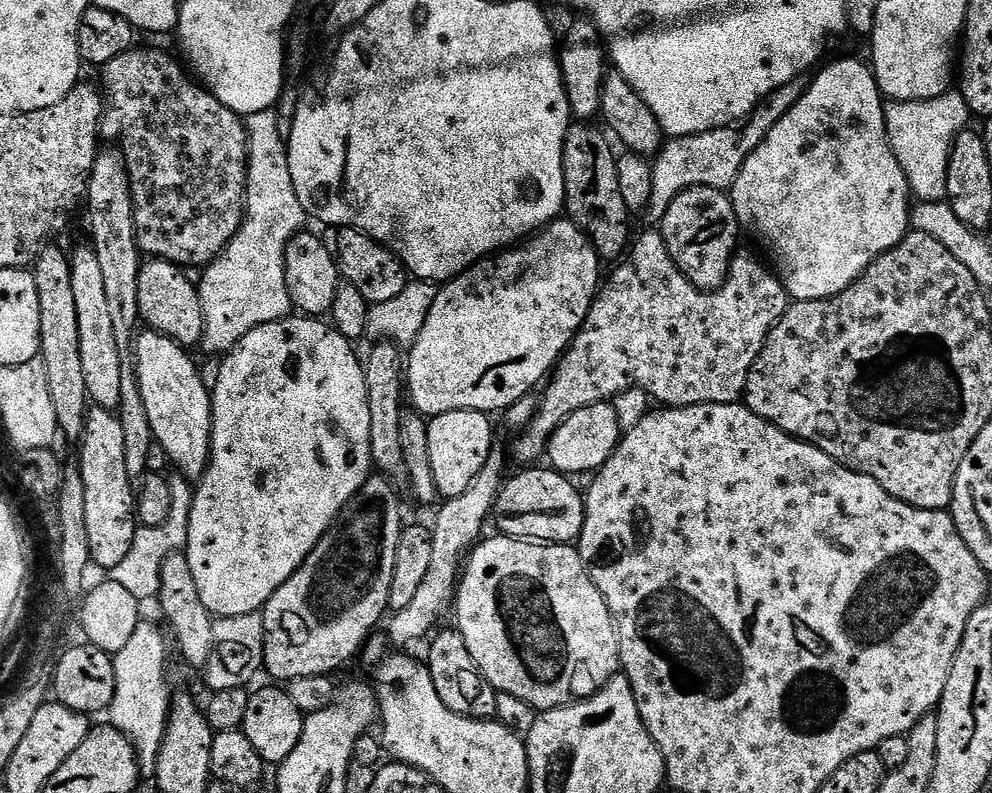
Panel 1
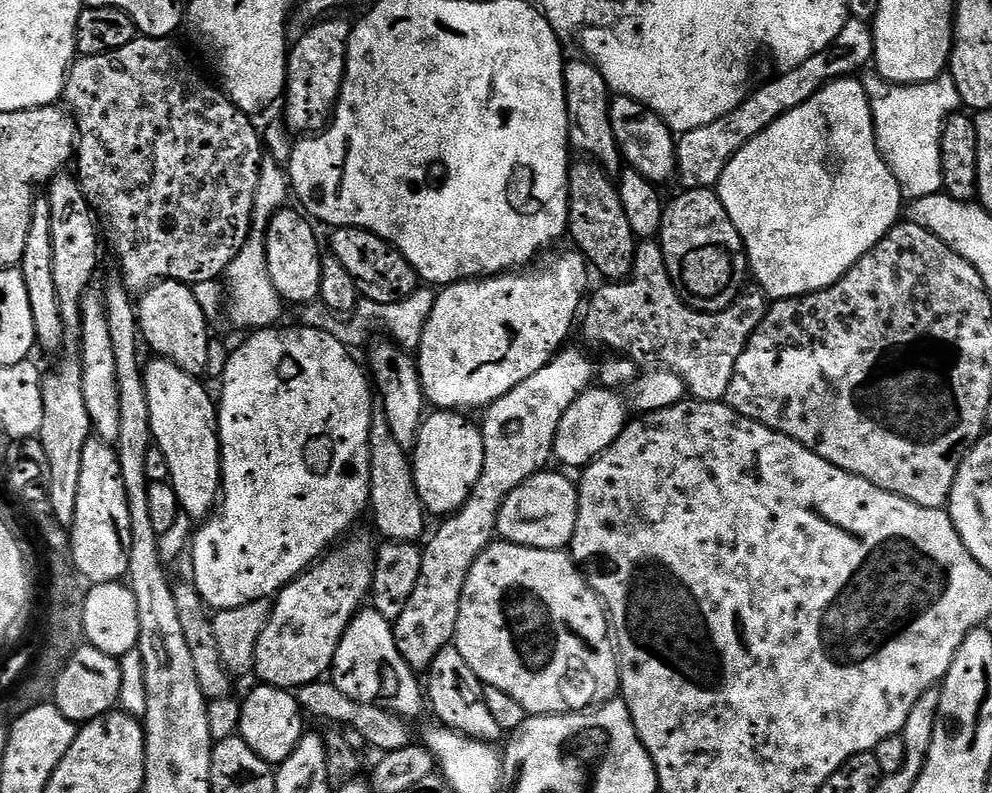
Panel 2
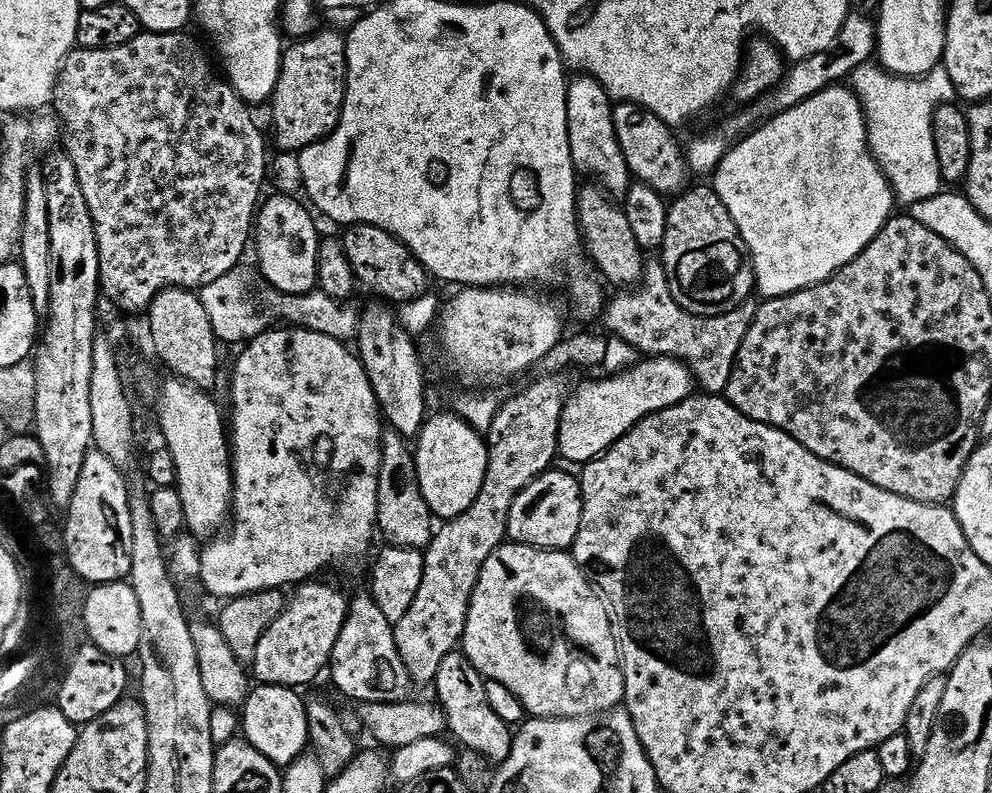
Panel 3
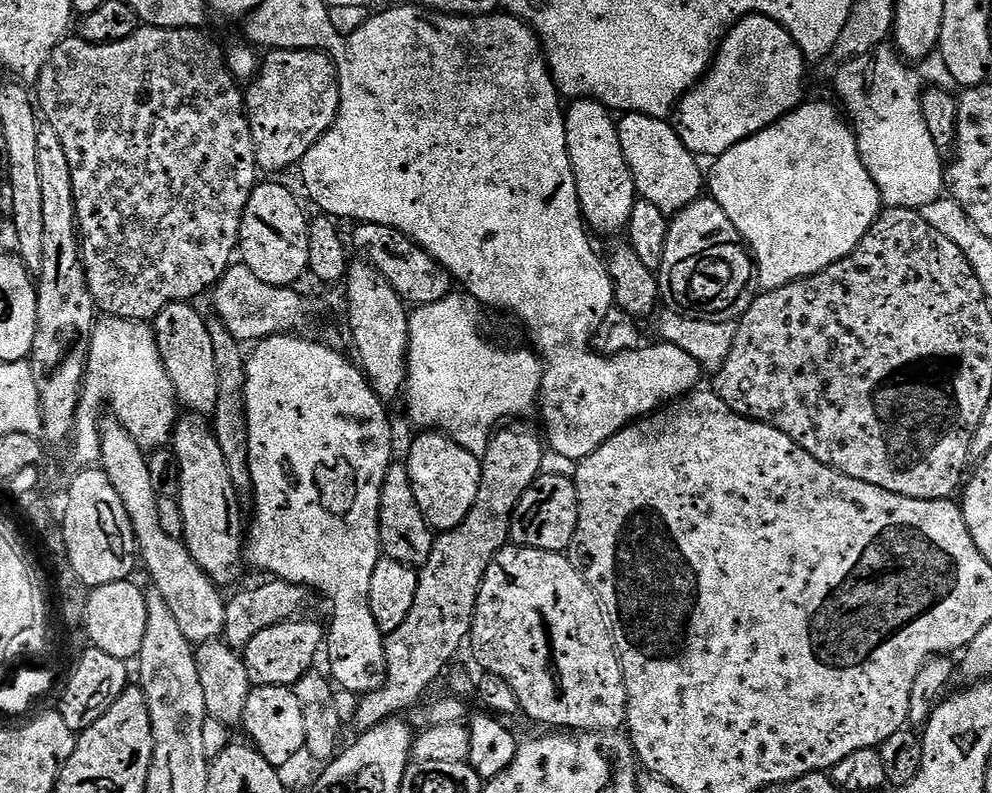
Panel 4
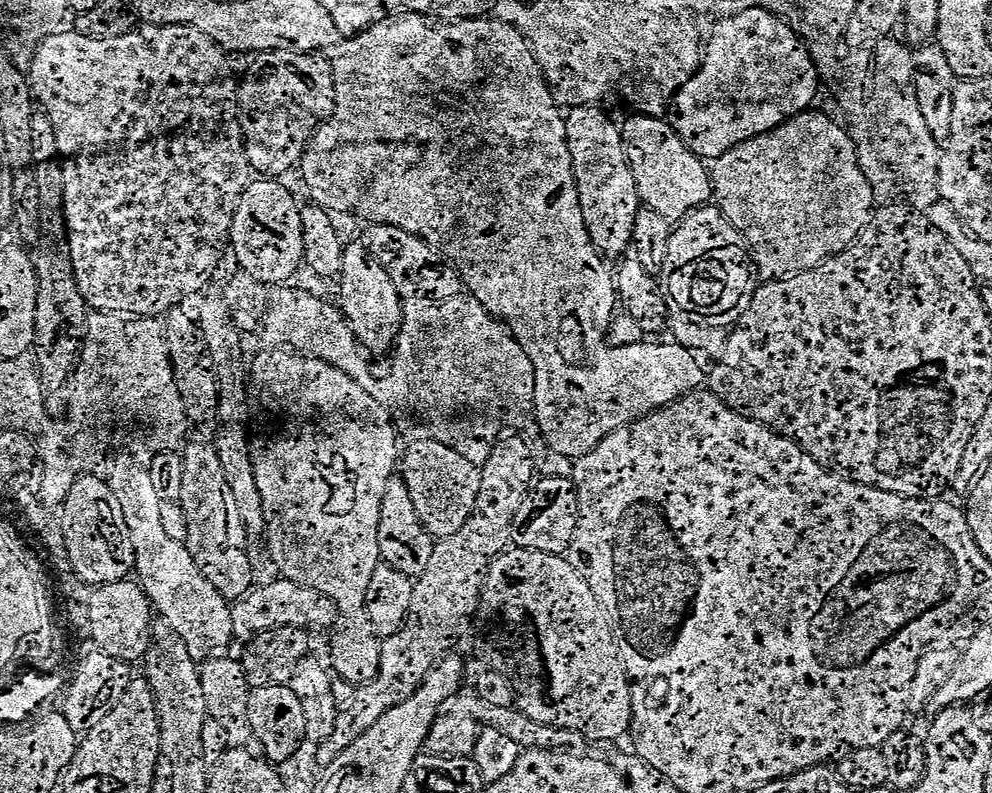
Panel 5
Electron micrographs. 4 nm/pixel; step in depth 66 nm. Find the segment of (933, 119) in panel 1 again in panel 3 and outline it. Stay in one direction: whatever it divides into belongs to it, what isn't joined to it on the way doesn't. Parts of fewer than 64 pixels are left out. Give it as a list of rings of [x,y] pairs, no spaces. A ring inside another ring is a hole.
[[[869,62],[850,77],[850,87],[860,99],[868,123],[868,145],[901,205],[934,198],[942,190],[938,150],[934,150],[932,119],[938,108],[957,99],[954,82],[943,66],[923,78],[895,76],[879,63]]]

